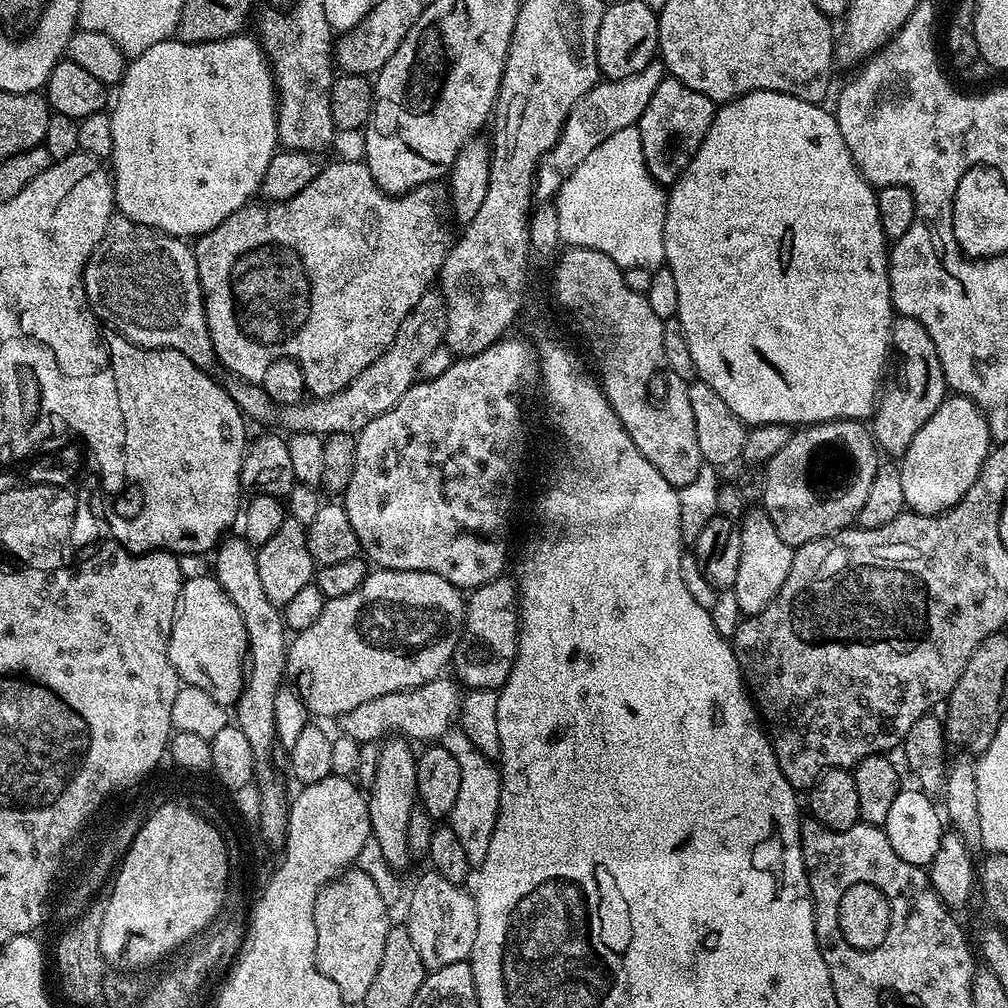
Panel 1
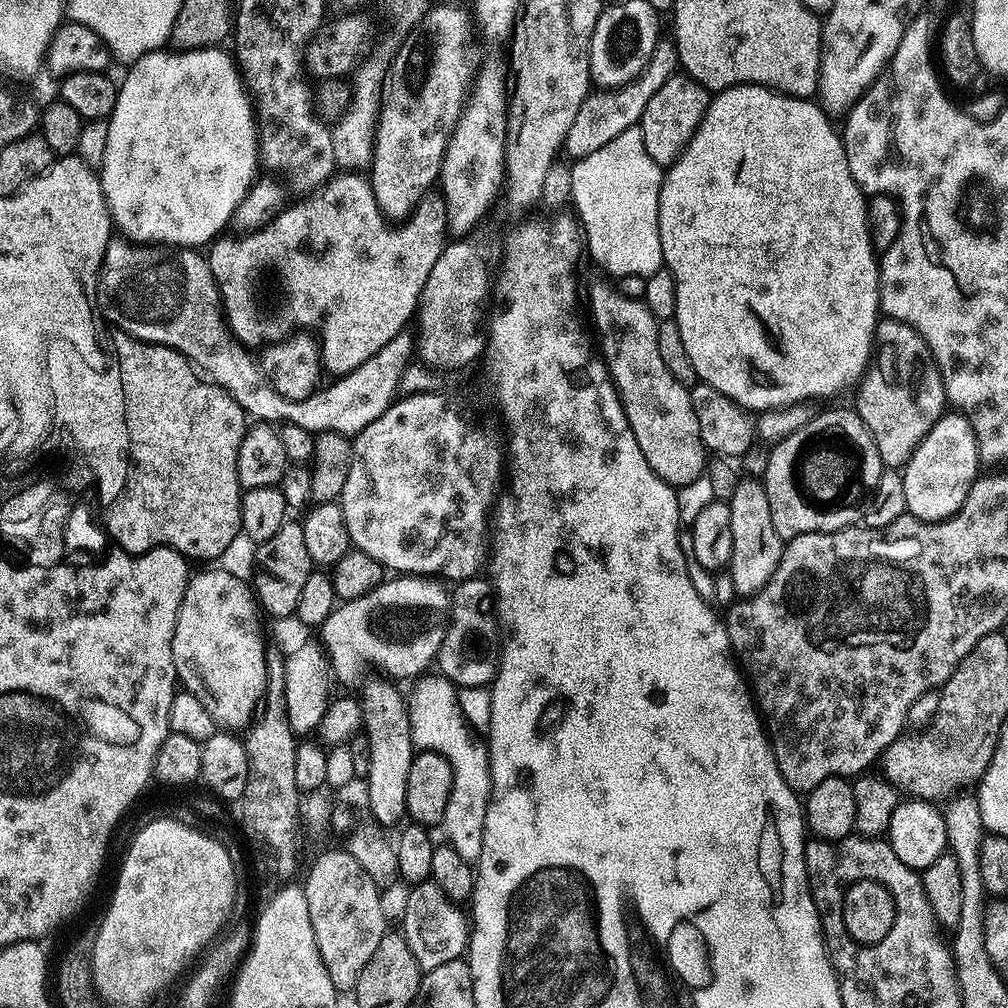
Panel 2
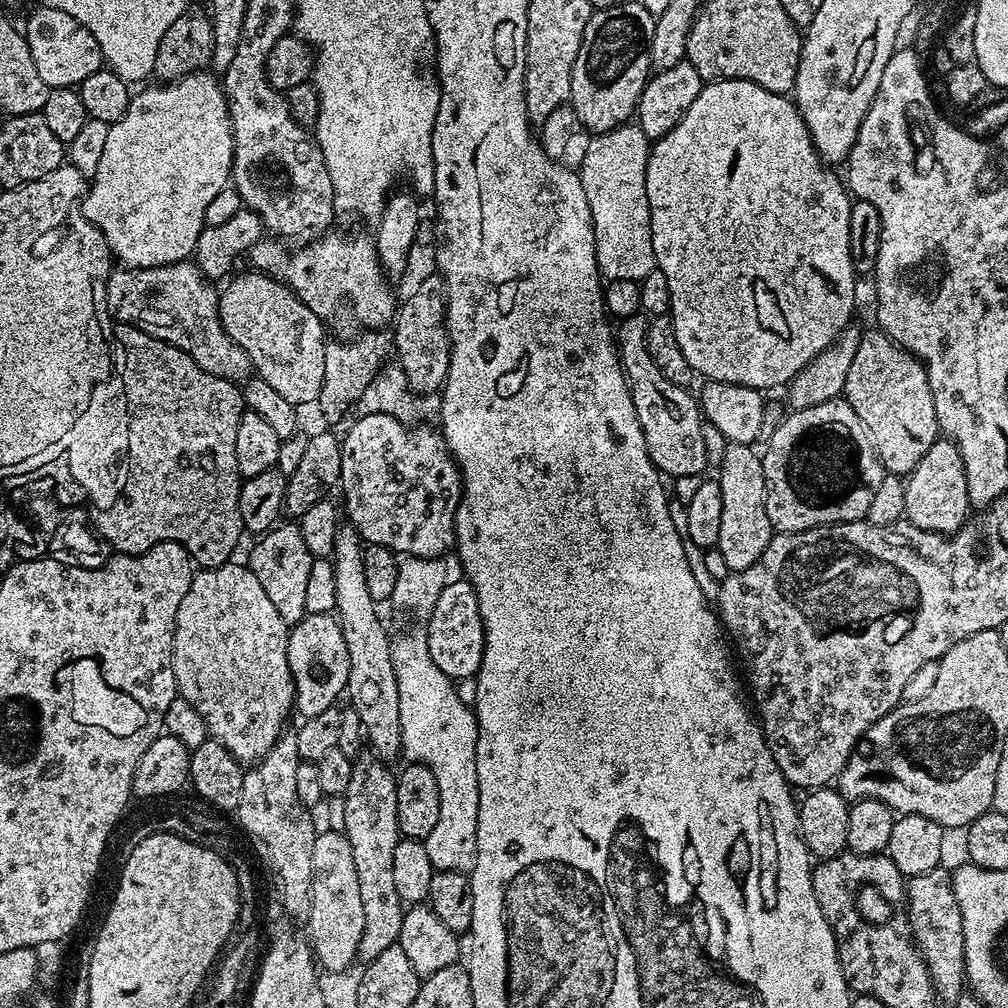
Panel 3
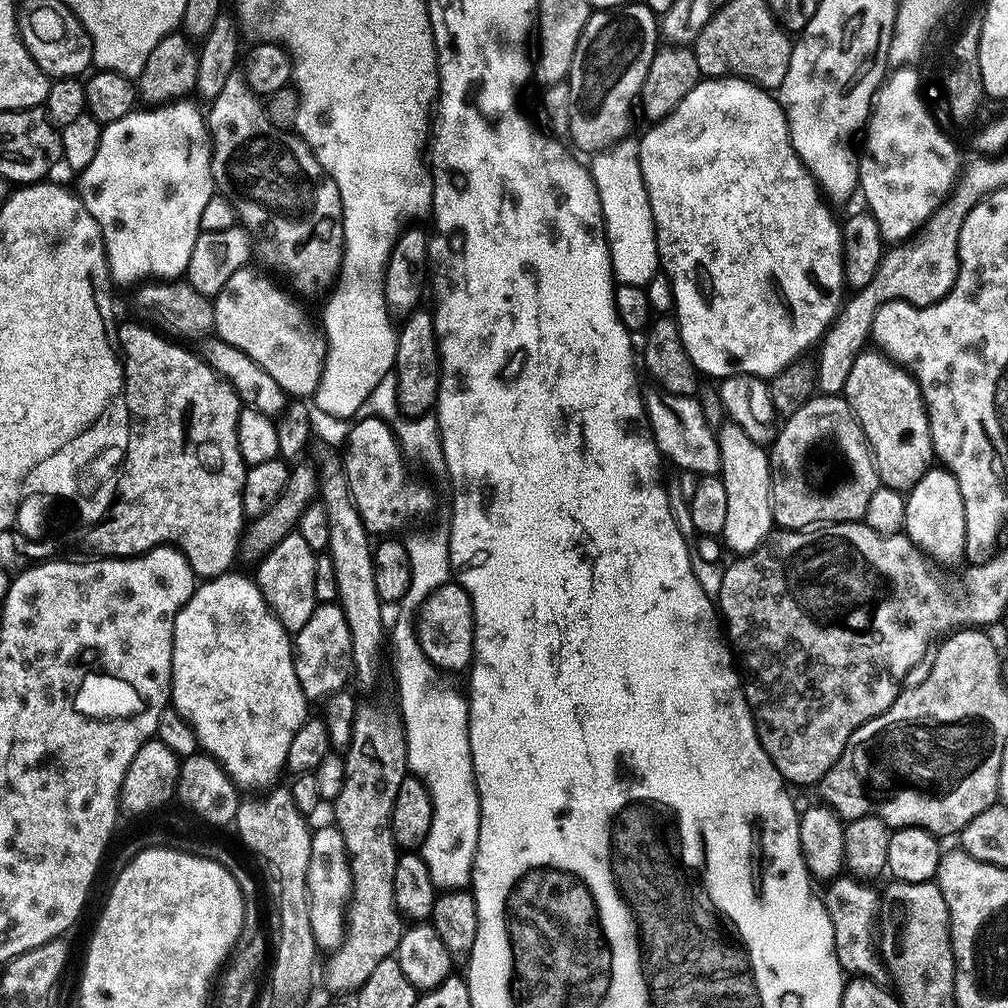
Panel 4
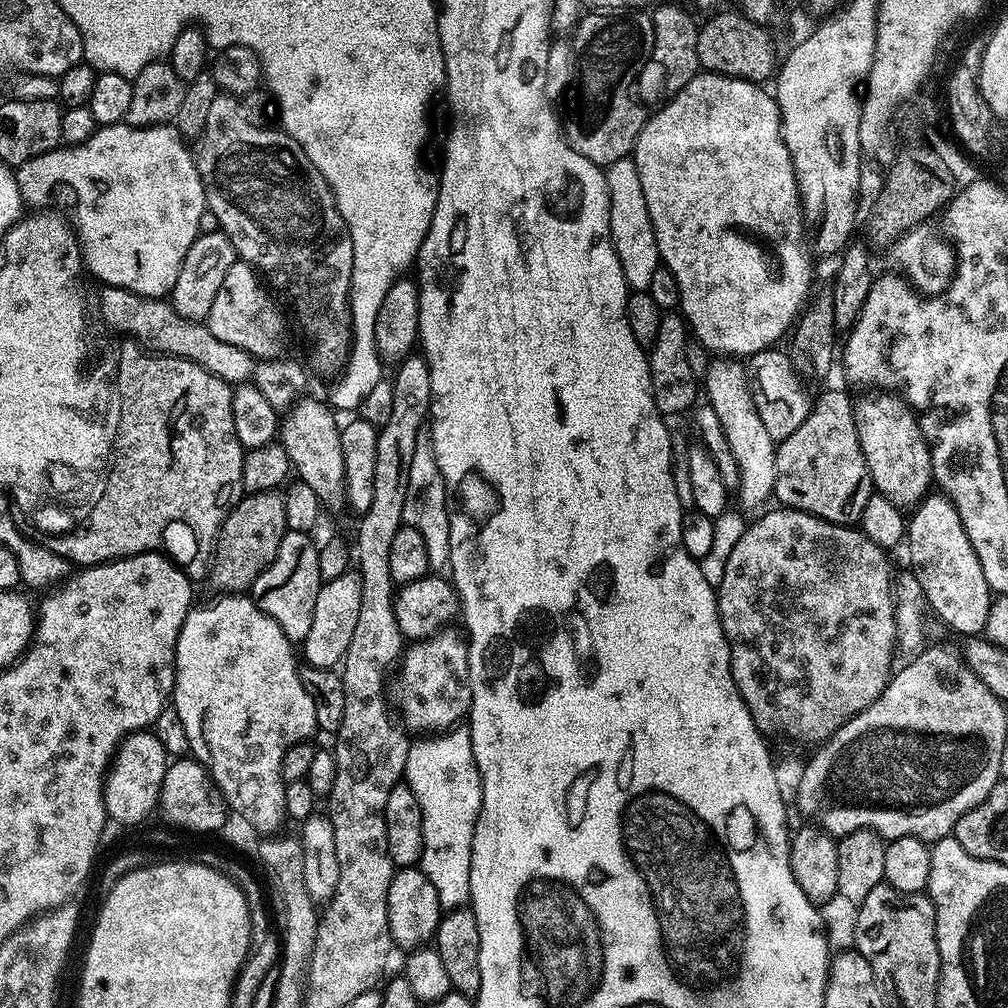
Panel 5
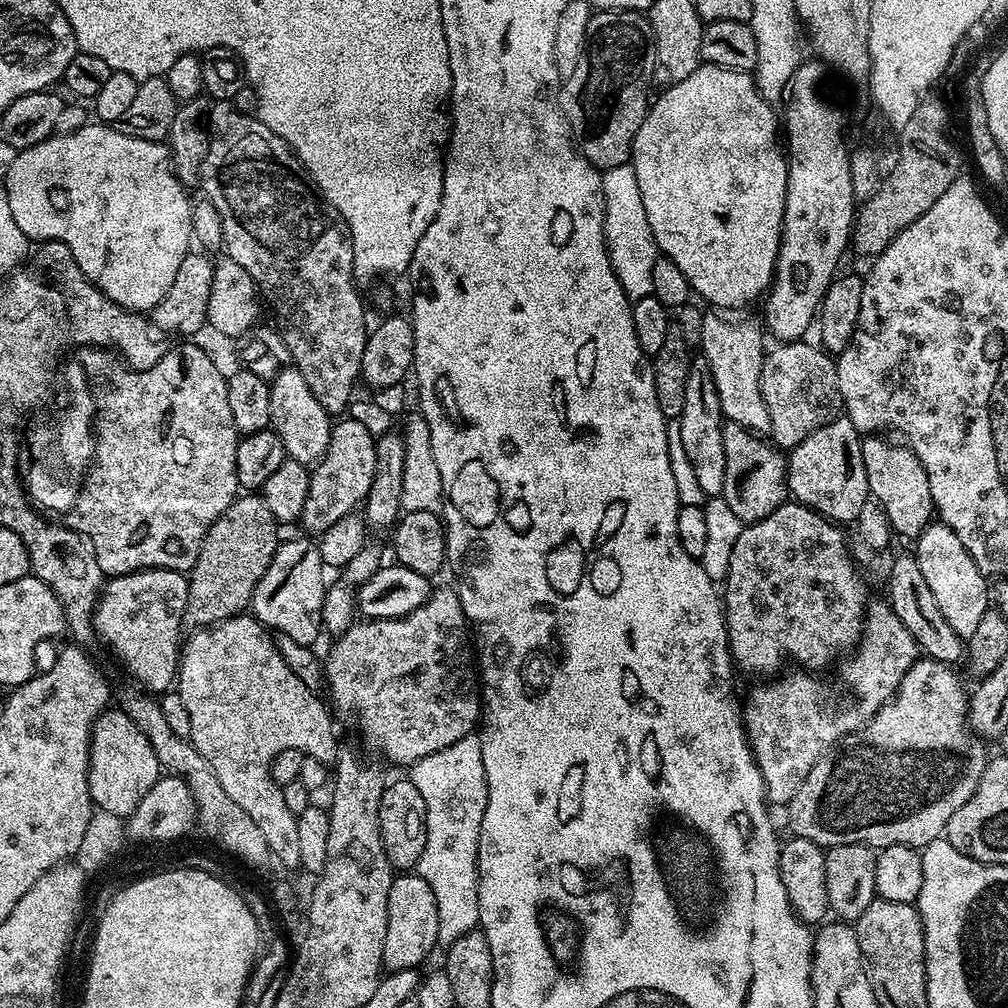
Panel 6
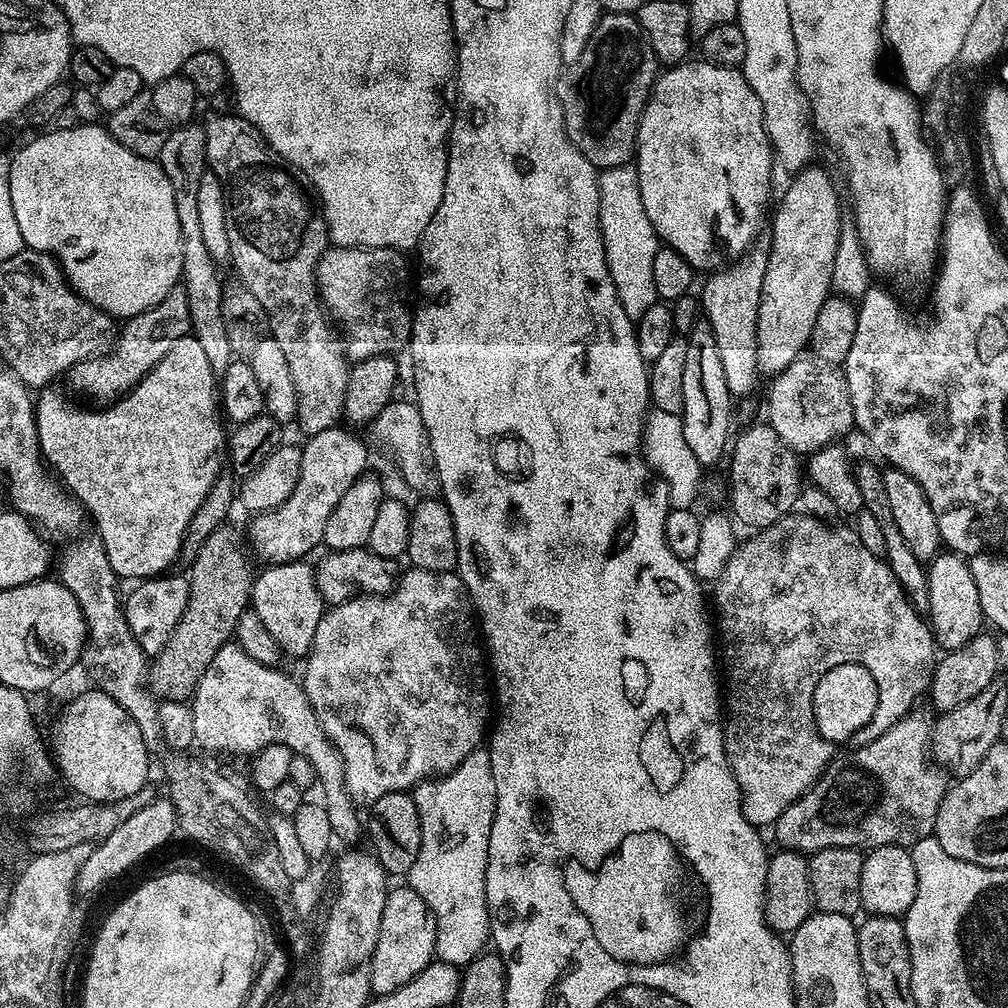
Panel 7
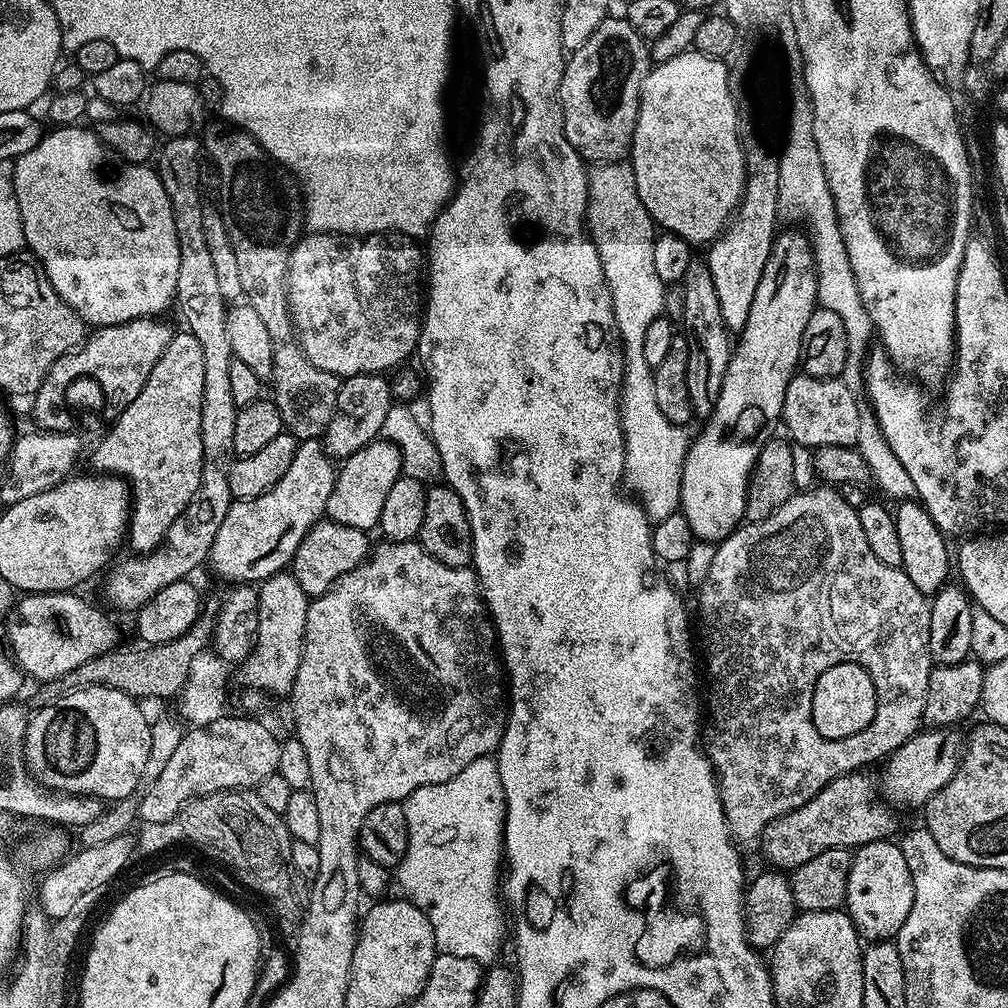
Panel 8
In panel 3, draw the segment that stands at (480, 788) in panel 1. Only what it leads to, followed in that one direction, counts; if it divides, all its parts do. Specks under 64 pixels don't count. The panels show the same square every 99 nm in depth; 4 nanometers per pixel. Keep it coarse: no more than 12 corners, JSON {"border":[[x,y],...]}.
{"border":[[447,559],[400,560],[389,635],[402,756],[438,778],[423,840],[436,872],[471,874],[478,726],[430,658]]}

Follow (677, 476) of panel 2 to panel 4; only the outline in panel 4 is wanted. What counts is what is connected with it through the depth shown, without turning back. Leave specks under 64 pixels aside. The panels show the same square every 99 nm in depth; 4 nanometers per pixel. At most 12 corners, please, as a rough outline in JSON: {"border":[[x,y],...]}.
{"border":[[660,390],[646,419],[661,457],[700,476],[720,471],[702,406]]}

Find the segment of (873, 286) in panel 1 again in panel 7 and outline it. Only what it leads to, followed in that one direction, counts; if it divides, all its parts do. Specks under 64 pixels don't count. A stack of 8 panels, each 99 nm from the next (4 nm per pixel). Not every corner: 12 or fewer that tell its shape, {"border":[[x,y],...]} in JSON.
{"border":[[740,68],[657,75],[634,167],[697,273],[770,212],[774,153]]}

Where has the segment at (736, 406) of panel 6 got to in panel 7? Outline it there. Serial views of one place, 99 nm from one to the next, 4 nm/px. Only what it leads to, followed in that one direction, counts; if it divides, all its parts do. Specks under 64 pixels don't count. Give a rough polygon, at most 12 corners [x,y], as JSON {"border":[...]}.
{"border":[[767,235],[698,292],[733,397],[756,388]]}

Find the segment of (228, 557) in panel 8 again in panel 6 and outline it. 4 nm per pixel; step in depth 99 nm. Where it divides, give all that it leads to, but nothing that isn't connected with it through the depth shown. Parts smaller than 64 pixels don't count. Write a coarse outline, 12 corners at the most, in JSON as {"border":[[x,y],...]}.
{"border":[[362,422],[333,423],[299,518],[325,532],[372,488],[376,441]]}

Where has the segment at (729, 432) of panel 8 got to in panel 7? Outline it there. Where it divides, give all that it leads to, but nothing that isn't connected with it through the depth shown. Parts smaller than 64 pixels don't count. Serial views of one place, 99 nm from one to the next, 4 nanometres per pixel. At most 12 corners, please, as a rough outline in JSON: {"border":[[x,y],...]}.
{"border":[[797,171],[770,216],[758,366],[809,347],[833,291],[840,196]]}

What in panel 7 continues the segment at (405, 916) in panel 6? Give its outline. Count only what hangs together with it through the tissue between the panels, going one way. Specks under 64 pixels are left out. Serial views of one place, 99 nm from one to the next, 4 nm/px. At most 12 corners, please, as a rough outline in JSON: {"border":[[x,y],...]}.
{"border":[[411,886],[380,912],[370,982],[398,990],[436,956],[436,919]]}

